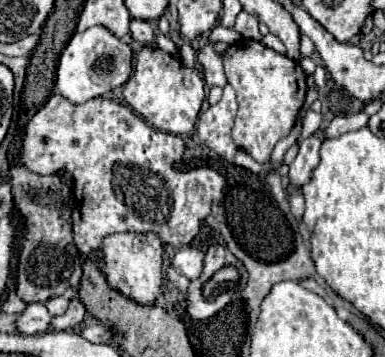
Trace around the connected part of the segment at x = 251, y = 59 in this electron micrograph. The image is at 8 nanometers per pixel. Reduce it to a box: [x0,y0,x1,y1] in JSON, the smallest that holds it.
[223,40,307,162]

